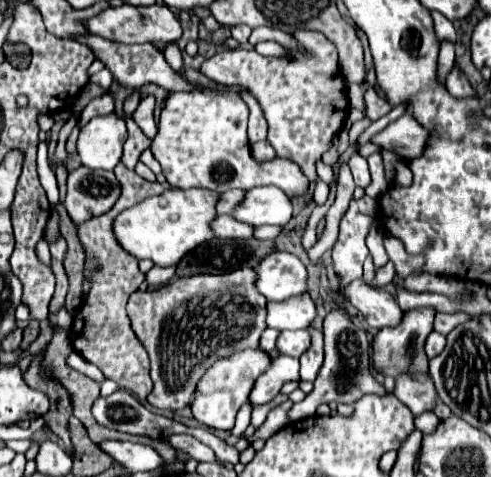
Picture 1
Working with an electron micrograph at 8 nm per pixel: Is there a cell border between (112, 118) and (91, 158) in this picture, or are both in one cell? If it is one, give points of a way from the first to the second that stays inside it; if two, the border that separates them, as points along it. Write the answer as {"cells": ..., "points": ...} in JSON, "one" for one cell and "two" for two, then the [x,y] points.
{"cells":"one","points":[[97,138]]}

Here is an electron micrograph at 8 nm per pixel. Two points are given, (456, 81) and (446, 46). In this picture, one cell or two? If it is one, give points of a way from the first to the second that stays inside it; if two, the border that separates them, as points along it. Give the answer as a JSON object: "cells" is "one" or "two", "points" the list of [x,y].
{"cells":"two","points":[[445,83],[446,77],[448,77],[448,73],[452,71],[452,67],[454,67],[456,63]]}

